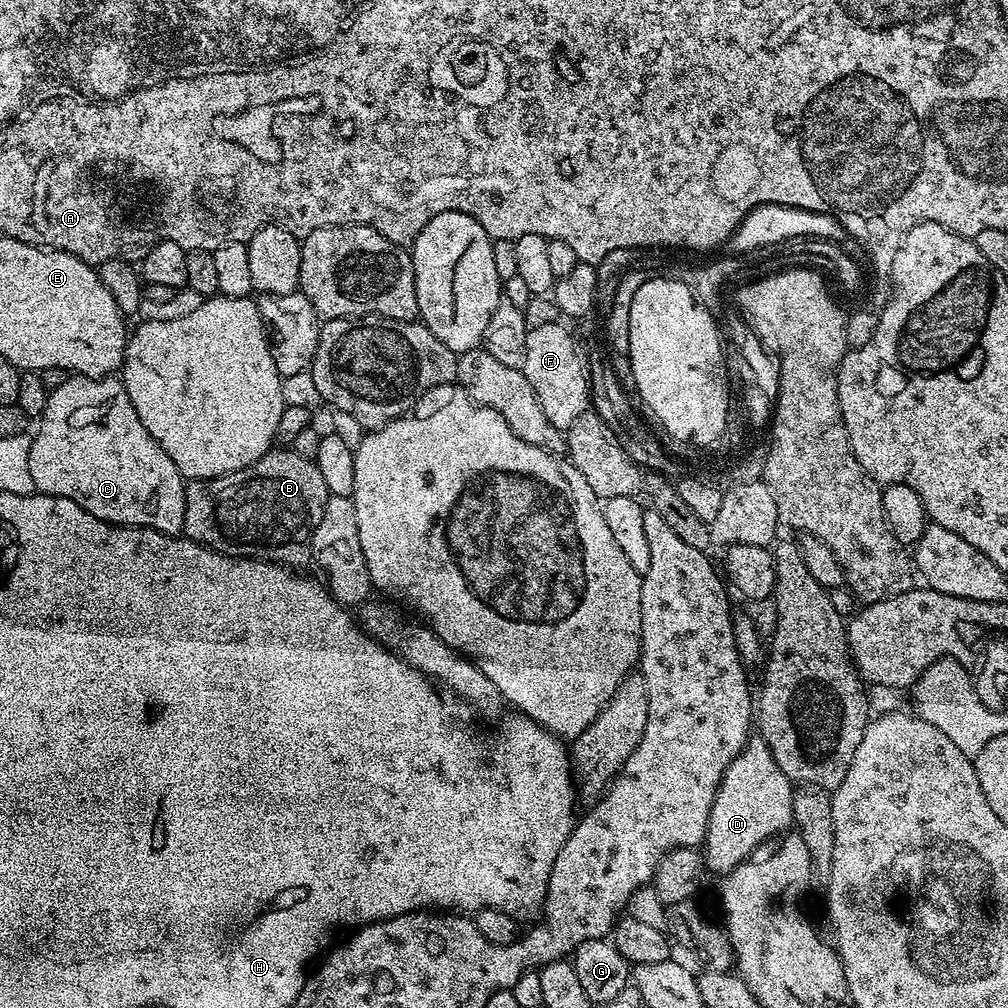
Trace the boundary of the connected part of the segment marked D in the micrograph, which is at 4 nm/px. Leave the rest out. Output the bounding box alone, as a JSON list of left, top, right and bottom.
[702,738,793,874]

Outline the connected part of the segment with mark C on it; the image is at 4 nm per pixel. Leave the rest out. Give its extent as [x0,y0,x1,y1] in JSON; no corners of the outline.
[30,375,186,537]

